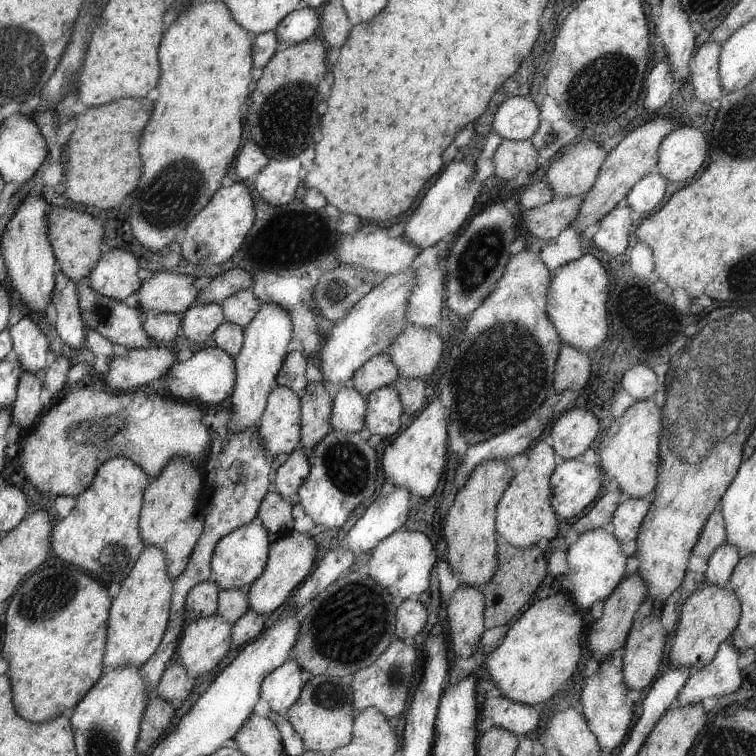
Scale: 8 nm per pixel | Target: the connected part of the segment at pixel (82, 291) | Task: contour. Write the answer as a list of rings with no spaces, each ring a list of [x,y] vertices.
[[[91,286],[78,287],[78,306],[80,306],[80,316],[84,320],[85,328],[96,330],[103,338],[112,344],[120,344],[130,349],[149,348],[155,344],[150,340],[150,336],[144,332],[142,320],[140,320],[138,308],[130,308],[122,301],[112,300],[95,292]]]

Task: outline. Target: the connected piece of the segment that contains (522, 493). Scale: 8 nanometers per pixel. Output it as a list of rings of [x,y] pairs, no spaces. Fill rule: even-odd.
[[[546,440],[536,442],[534,448],[528,450],[528,463],[522,472],[515,474],[498,505],[495,523],[498,524],[499,541],[511,543],[519,548],[528,548],[544,538],[552,540],[558,536],[558,516],[554,514],[550,502],[550,476],[554,468],[563,461]]]

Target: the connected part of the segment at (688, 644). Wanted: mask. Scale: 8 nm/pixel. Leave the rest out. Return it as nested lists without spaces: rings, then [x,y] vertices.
[[[704,584],[701,590],[696,590],[682,605],[682,616],[672,634],[674,644],[670,649],[670,664],[688,664],[696,670],[715,661],[720,646],[731,639],[736,626],[739,626],[740,616],[740,598],[735,591],[716,584]]]

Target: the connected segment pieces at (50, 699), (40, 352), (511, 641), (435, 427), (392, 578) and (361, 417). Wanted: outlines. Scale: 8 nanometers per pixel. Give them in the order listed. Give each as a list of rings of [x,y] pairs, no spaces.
[[[68,564],[62,566],[46,566],[44,570],[32,574],[28,581],[16,590],[16,598],[8,604],[8,616],[4,634],[3,657],[8,660],[10,667],[7,670],[8,678],[11,680],[12,695],[14,696],[15,710],[20,710],[24,718],[30,722],[49,722],[58,718],[60,714],[70,713],[92,690],[94,684],[98,684],[98,678],[102,676],[102,656],[104,656],[104,644],[106,643],[106,620],[108,620],[108,610],[110,609],[110,594],[106,586],[102,586],[100,581],[88,574],[84,574],[78,567]]]
[[[25,315],[9,329],[9,336],[23,372],[39,374],[47,369],[46,358],[51,347],[48,338],[34,322],[35,318],[34,315]]]
[[[567,592],[554,593],[542,600],[536,600],[532,606],[520,614],[520,618],[510,626],[510,630],[506,632],[506,636],[494,651],[486,656],[486,671],[495,686],[500,690],[501,695],[512,702],[526,704],[540,704],[546,706],[546,700],[550,700],[566,682],[568,678],[572,678],[572,674],[578,668],[580,656],[582,656],[582,630],[584,630],[584,622],[586,618],[582,618],[576,610],[576,604],[572,602]]]
[[[438,398],[433,399],[426,409],[417,414],[409,428],[400,432],[400,436],[384,450],[382,454],[384,477],[394,486],[406,486],[412,494],[422,500],[428,500],[442,478],[446,452],[448,452],[448,434],[446,434],[446,416]]]
[[[409,527],[398,530],[396,534],[390,534],[372,550],[372,558],[370,558],[366,574],[370,574],[375,582],[390,590],[396,597],[402,600],[410,599],[412,594],[424,592],[430,586],[428,574],[434,562],[436,562],[436,556],[434,556],[430,540],[424,536],[424,533]]]
[[[344,387],[336,393],[332,410],[332,426],[346,434],[356,434],[365,429],[367,400],[356,388]]]

